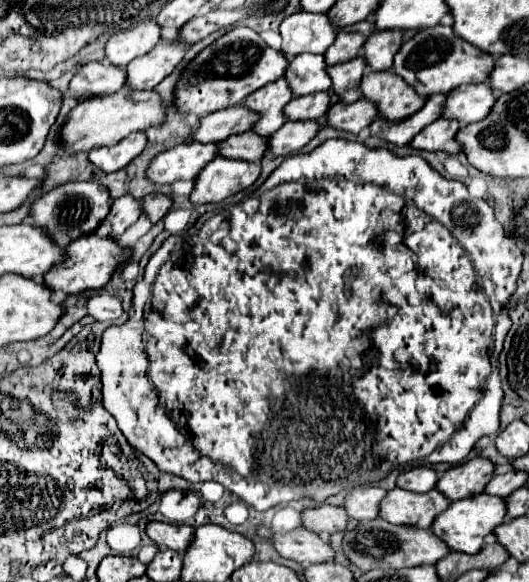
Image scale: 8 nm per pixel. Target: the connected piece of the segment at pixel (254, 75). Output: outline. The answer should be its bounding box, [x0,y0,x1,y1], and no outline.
[175,25,289,119]

